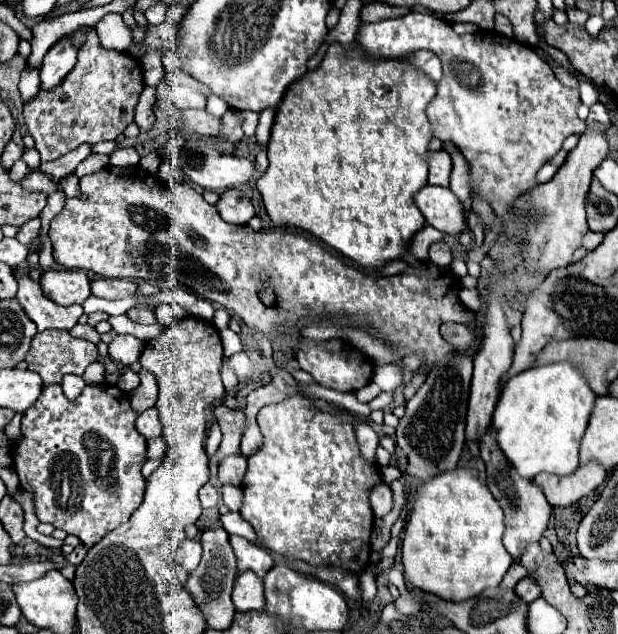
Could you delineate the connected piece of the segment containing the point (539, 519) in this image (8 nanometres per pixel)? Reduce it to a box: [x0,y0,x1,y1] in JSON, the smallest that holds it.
[480,430,552,564]

